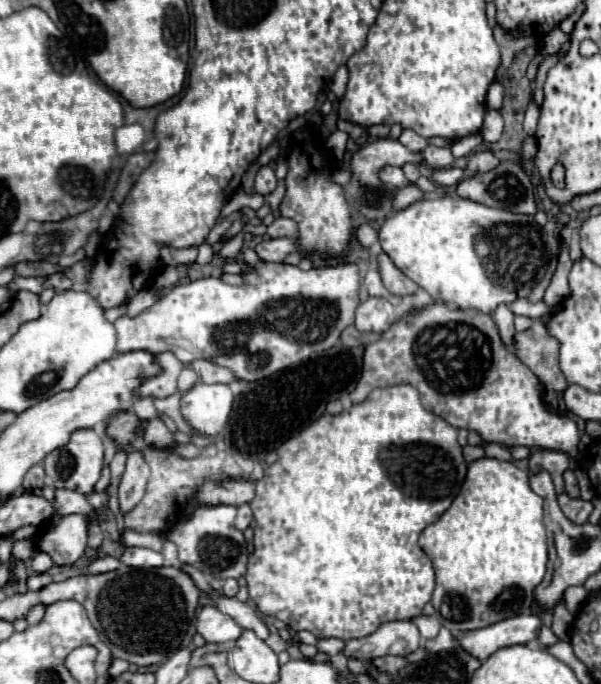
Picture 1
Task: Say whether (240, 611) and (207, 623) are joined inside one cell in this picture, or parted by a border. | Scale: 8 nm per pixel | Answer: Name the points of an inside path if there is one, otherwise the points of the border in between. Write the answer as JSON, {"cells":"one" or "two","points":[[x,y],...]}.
{"cells":"two","points":[[218,608],[220,612],[223,612],[224,614],[231,616],[243,629]]}

